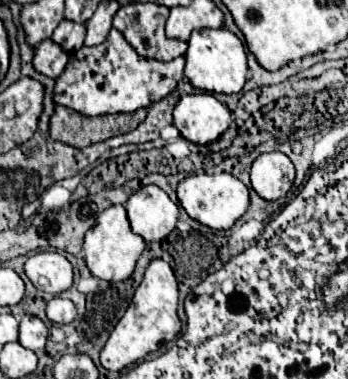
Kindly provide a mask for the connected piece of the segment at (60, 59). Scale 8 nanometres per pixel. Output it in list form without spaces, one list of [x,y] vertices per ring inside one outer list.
[[[47,40],[47,42],[41,42],[39,46],[35,46],[33,68],[39,74],[45,74],[49,78],[57,78],[65,70],[67,60],[69,60],[69,54],[65,54],[61,50],[61,46],[57,46],[53,40]]]

